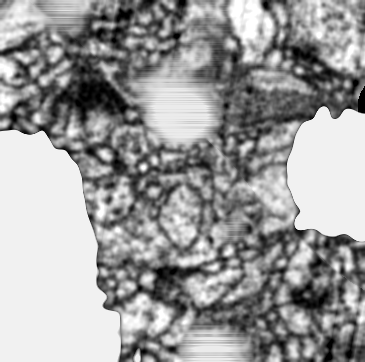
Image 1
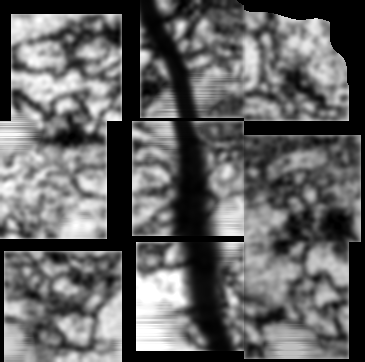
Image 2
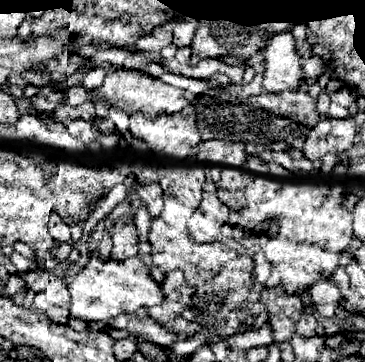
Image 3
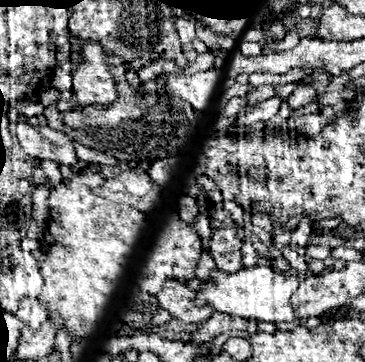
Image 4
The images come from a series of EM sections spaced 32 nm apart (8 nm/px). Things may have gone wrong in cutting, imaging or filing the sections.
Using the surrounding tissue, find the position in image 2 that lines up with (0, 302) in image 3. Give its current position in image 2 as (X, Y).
(14, 287)

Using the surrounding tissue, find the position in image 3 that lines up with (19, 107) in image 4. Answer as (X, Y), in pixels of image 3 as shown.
(353, 94)

